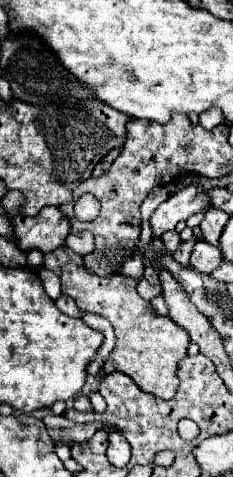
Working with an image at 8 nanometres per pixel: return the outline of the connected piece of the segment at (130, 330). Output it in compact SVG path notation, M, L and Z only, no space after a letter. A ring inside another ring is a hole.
M73 262L65 264L61 270L61 292L71 296L83 312L95 312L99 316L105 316L115 328L117 346L103 366L105 372L123 372L131 376L145 392L169 400L175 396L179 386L179 378L175 374L177 364L181 358L187 356L187 346L191 340L187 330L177 326L169 316L155 314L147 300L143 300L135 292L135 286L137 280L127 278L119 272L101 278Z

